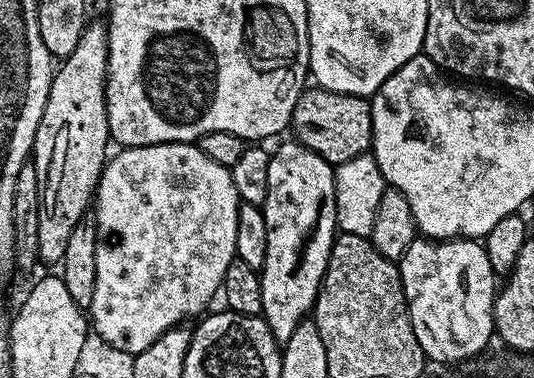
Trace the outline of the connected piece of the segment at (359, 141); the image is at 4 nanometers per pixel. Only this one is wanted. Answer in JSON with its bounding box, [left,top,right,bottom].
[291,88,373,167]

